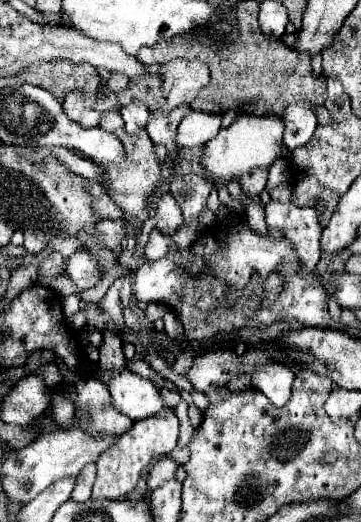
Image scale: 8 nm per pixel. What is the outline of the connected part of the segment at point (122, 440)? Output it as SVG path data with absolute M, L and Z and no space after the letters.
M163 409L157 413L157 417L147 417L145 421L135 421L133 427L119 437L119 441L109 447L99 459L97 459L97 479L93 483L93 499L105 497L105 499L123 499L139 481L147 465L157 461L159 457L169 455L177 445L179 435L179 421L173 409Z

